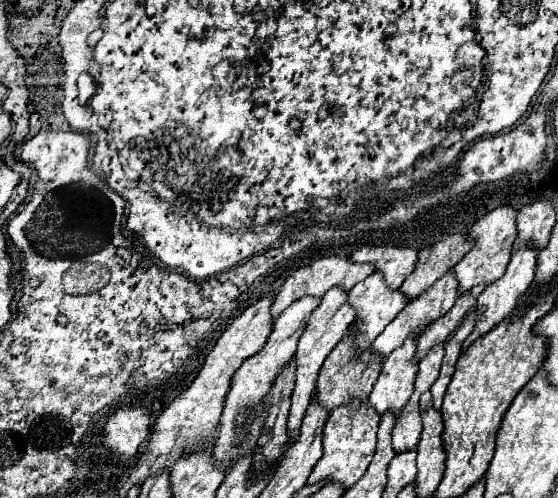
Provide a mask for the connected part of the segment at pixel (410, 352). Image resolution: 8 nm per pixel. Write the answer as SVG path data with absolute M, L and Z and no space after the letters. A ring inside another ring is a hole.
M407 339L399 349L383 359L383 369L367 399L367 405L379 415L391 411L395 417L399 417L413 395L413 381L417 373L415 351L417 341Z

